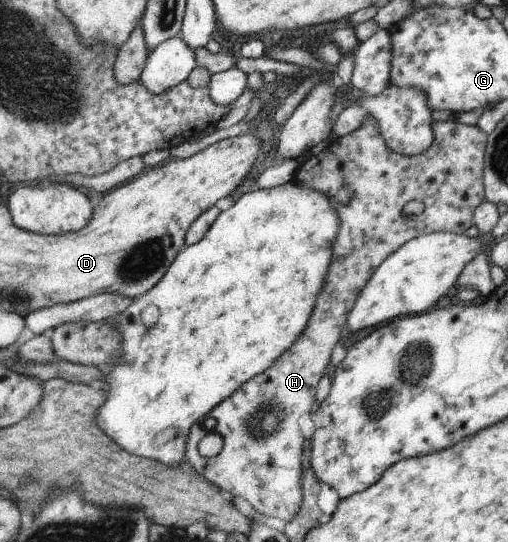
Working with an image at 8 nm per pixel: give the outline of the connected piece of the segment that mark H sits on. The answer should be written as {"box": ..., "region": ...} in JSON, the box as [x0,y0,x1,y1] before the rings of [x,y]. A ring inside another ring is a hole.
{"box":[185,116,487,522],"region":[[[442,116],[437,117],[433,125],[435,140],[428,151],[421,155],[404,156],[389,149],[381,137],[381,129],[377,129],[377,121],[367,117],[355,132],[327,142],[317,149],[317,153],[309,156],[294,175],[293,180],[300,185],[325,193],[325,197],[329,197],[329,201],[340,211],[342,228],[334,248],[335,265],[332,265],[333,273],[329,273],[328,287],[321,293],[312,321],[300,343],[289,349],[289,354],[277,360],[268,372],[253,377],[245,388],[213,408],[203,421],[193,424],[185,449],[187,463],[199,475],[203,475],[230,497],[243,497],[261,514],[290,522],[301,507],[301,455],[305,453],[305,445],[309,445],[309,438],[317,431],[316,421],[313,421],[317,389],[321,389],[321,377],[332,372],[330,361],[333,361],[333,353],[337,353],[337,345],[341,345],[347,337],[345,329],[349,329],[349,313],[352,312],[360,291],[368,287],[373,273],[380,265],[409,240],[439,230],[465,233],[473,225],[476,209],[485,201],[483,155],[487,134],[477,126],[466,125],[459,120],[446,120]],[[411,201],[424,203],[423,213],[407,215],[405,205]],[[209,433],[217,433],[224,441],[221,451],[213,457],[205,457],[205,449],[201,449]]]}

